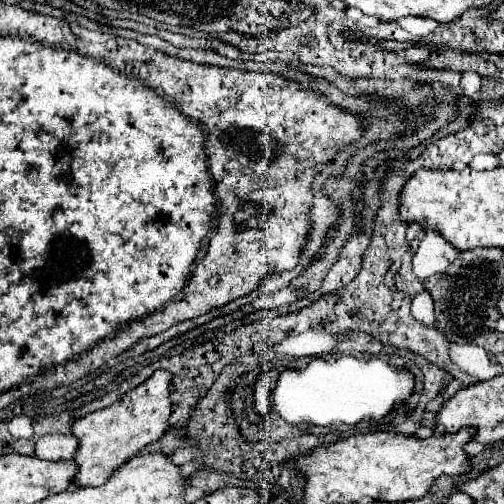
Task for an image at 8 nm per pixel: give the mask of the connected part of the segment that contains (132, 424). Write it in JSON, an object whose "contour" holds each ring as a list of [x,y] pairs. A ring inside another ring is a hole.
{"contour":[[[155,371],[143,385],[129,391],[115,405],[89,413],[73,423],[71,431],[79,439],[79,449],[75,455],[79,473],[75,477],[75,485],[103,485],[121,463],[135,457],[143,447],[165,435],[169,429],[169,415],[173,411],[173,401],[169,397],[171,379],[173,375],[169,375],[169,371]]]}

